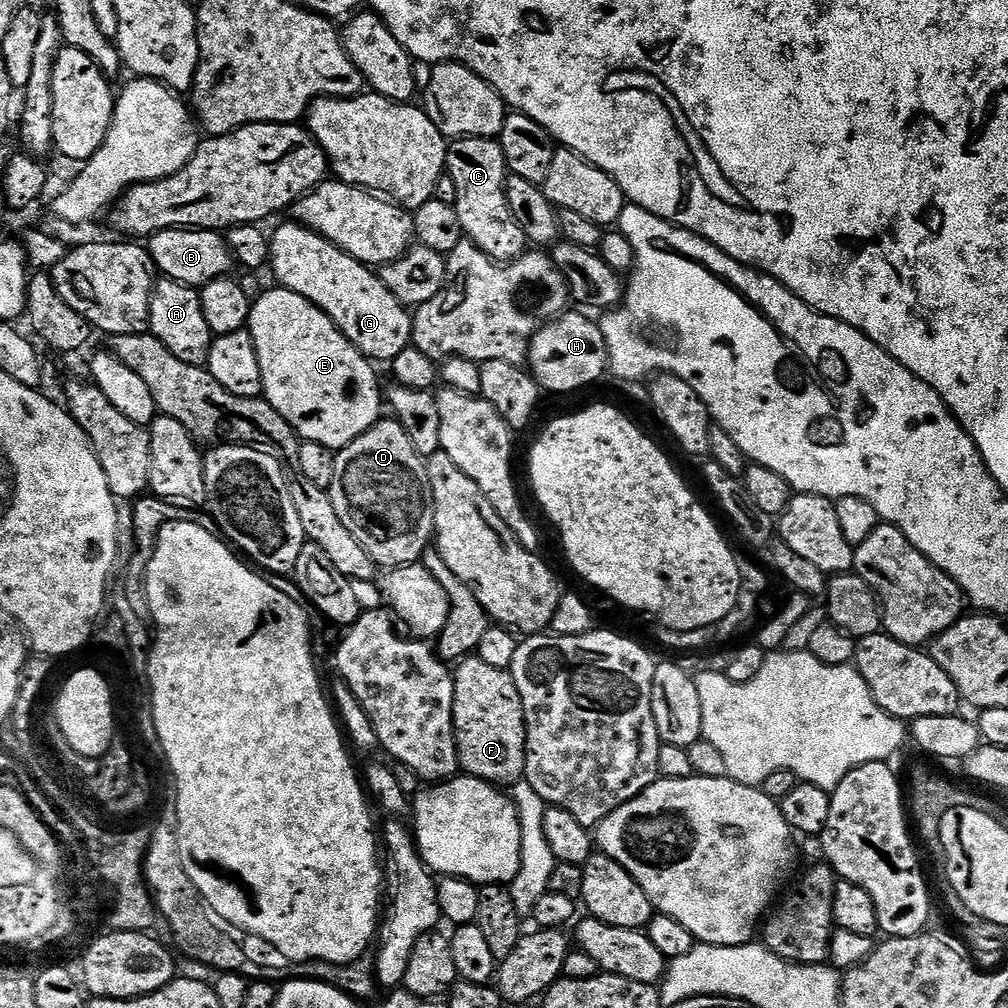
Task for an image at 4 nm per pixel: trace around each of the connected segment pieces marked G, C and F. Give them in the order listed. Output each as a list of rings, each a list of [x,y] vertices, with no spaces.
[[[287,222],[270,236],[270,272],[277,276],[279,287],[289,288],[299,296],[305,296],[311,304],[315,304],[336,324],[336,328],[344,337],[367,356],[369,361],[384,360],[391,362],[412,344],[413,313],[380,281],[379,275],[369,265],[356,260],[348,252],[334,246],[318,233],[311,232],[299,222]]]
[[[464,136],[460,140],[451,141],[446,174],[454,180],[457,194],[454,207],[458,222],[462,222],[465,237],[497,262],[516,260],[523,256],[529,243],[522,226],[514,222],[514,214],[510,214],[510,206],[506,202],[504,180],[510,173],[499,139]]]
[[[465,658],[459,661],[455,669],[454,686],[454,730],[456,731],[456,749],[460,767],[467,775],[485,780],[487,784],[497,786],[515,786],[524,780],[526,766],[526,726],[522,698],[514,682],[511,671],[498,666],[489,666],[479,658]]]

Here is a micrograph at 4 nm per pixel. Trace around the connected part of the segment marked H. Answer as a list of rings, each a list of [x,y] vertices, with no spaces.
[[[565,311],[563,316],[556,317],[549,324],[543,324],[528,344],[527,367],[530,369],[534,379],[536,379],[541,389],[548,392],[576,392],[579,388],[588,388],[595,380],[600,380],[609,371],[608,351],[606,350],[606,338],[602,338],[602,330],[595,319],[591,320],[583,311]]]

